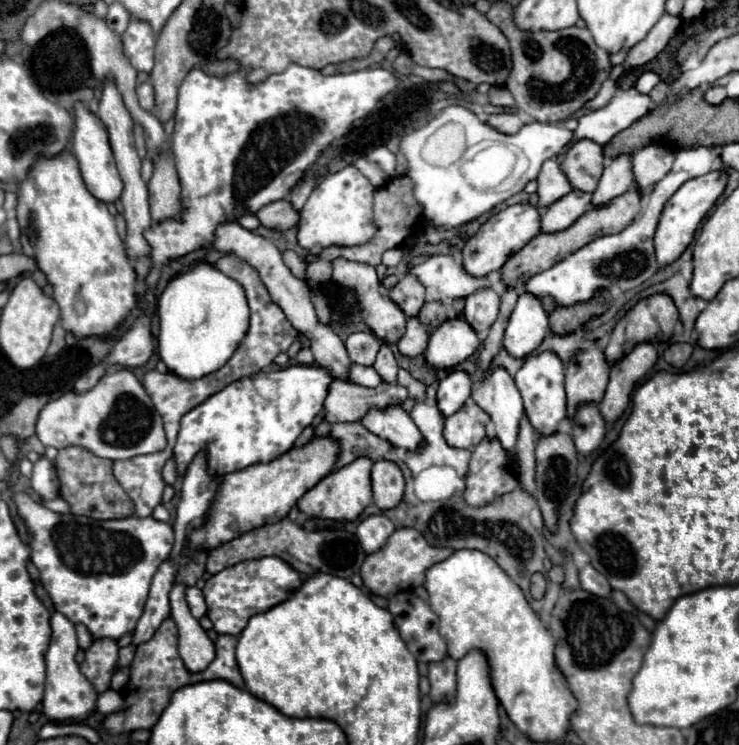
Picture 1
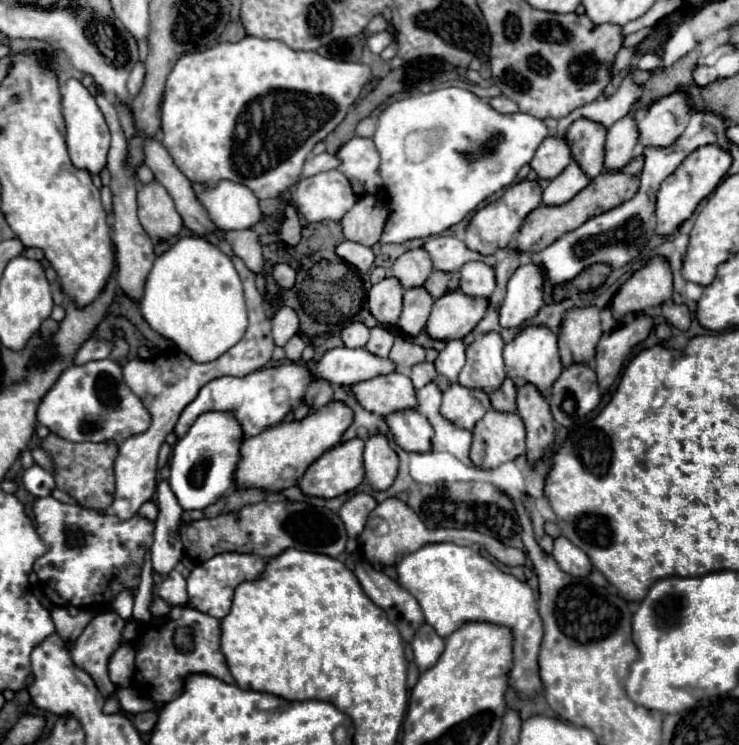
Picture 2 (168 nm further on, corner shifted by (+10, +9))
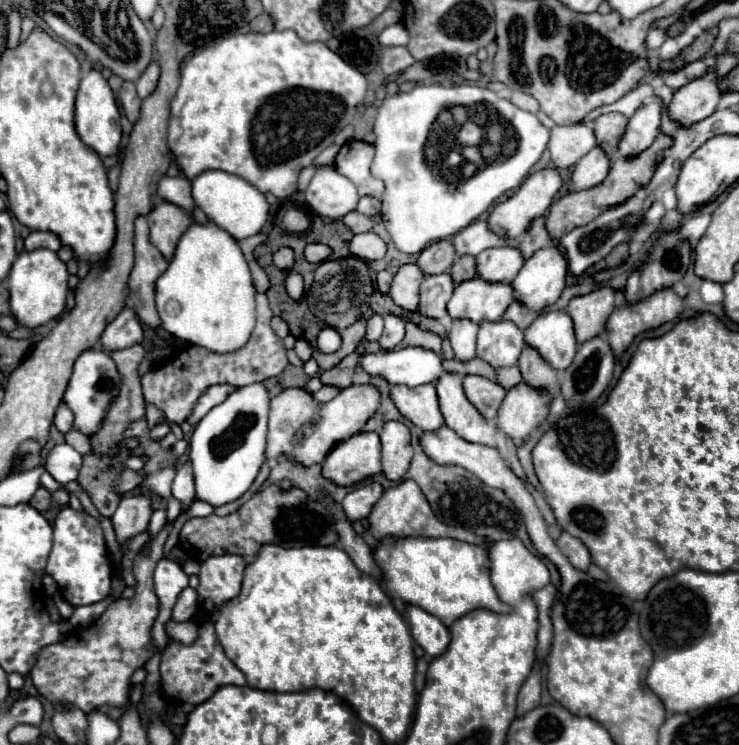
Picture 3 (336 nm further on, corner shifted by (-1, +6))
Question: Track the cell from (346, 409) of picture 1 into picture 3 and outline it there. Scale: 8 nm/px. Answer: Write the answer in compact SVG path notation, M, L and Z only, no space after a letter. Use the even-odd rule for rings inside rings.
M424 383L418 387L394 385L390 389L390 397L398 411L422 431L436 431L444 425L434 383Z

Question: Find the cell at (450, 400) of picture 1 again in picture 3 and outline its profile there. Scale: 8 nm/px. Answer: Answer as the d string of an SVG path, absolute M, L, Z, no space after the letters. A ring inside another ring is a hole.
M460 319L452 323L450 329L450 343L454 349L454 359L456 361L470 361L476 357L476 335L478 335L478 325Z

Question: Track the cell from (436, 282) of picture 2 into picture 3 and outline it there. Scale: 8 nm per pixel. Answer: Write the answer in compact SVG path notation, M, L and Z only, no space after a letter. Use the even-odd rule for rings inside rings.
M470 255L456 259L454 265L450 267L450 277L452 277L454 285L460 285L462 281L476 277L476 259Z

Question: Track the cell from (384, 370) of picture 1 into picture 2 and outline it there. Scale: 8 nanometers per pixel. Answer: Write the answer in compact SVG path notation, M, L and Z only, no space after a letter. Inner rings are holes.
M377 324L375 328L371 328L371 338L369 338L369 342L367 342L365 348L369 352L377 354L377 356L387 358L389 350L393 346L393 338L395 338L395 332L391 328L383 328L383 326Z

